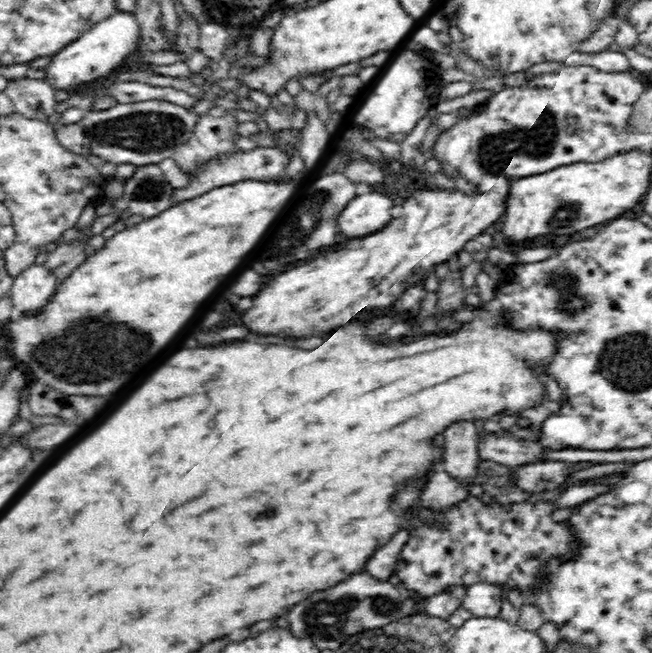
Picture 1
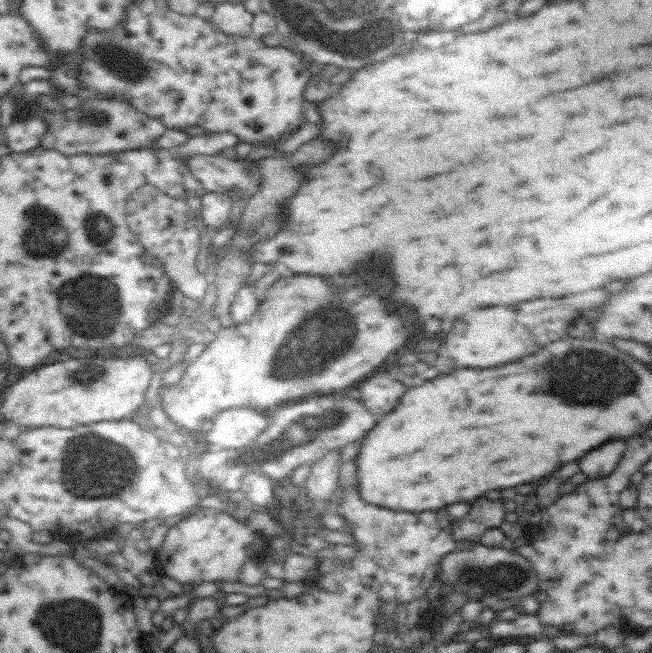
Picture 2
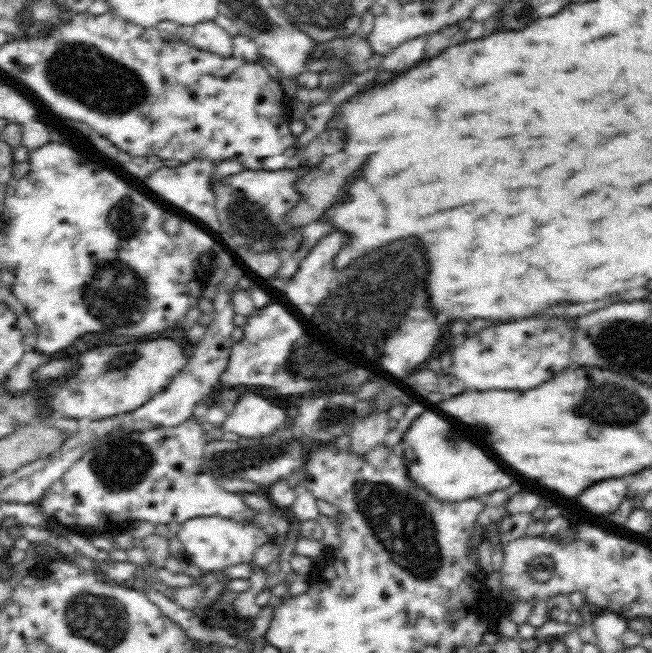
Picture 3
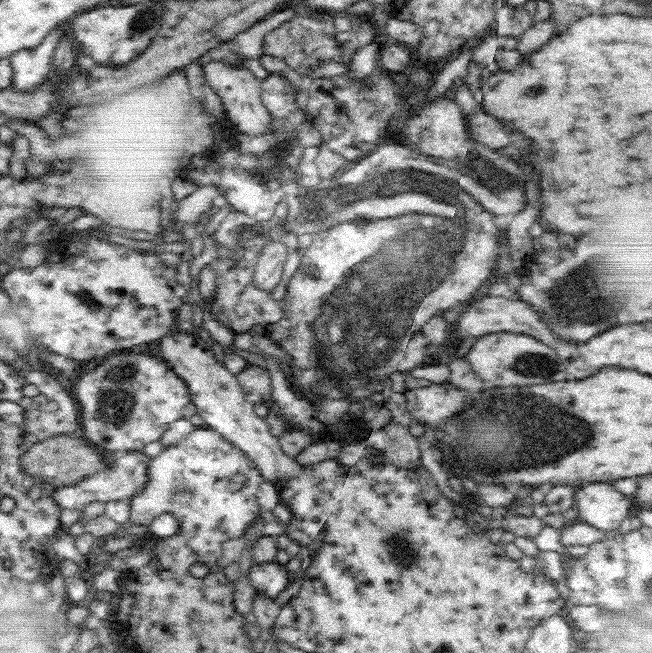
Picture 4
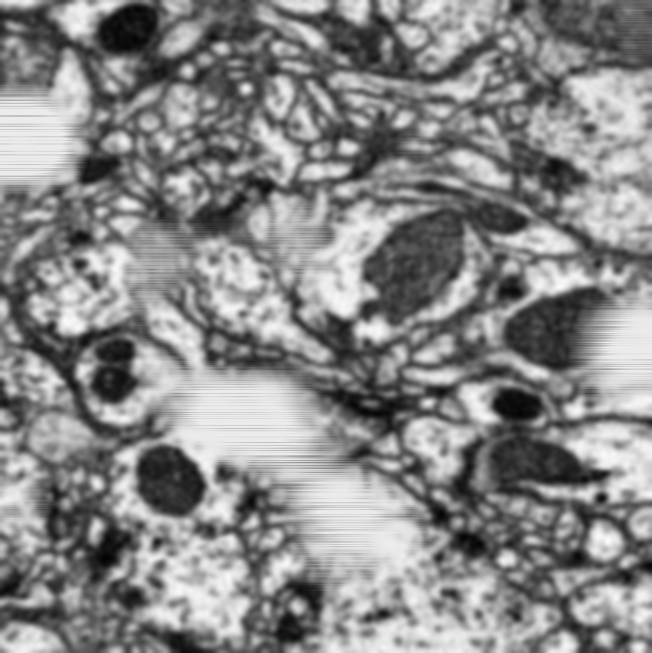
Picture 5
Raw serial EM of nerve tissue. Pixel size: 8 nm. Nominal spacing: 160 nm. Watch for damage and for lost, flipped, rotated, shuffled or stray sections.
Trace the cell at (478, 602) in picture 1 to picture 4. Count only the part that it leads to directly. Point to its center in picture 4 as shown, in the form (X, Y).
(240, 90)

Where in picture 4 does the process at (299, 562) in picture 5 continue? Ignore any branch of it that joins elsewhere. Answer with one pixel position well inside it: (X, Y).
(270, 578)

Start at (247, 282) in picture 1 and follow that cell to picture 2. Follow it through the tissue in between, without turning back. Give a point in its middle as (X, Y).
(381, 394)

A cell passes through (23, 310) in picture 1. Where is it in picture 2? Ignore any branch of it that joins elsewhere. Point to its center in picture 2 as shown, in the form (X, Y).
(601, 462)

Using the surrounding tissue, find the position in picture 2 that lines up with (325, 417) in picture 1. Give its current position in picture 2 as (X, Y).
(344, 216)

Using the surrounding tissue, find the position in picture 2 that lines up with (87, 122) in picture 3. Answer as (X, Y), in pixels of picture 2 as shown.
(116, 103)

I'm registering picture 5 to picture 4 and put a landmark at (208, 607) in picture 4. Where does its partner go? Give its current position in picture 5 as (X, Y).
(215, 583)

